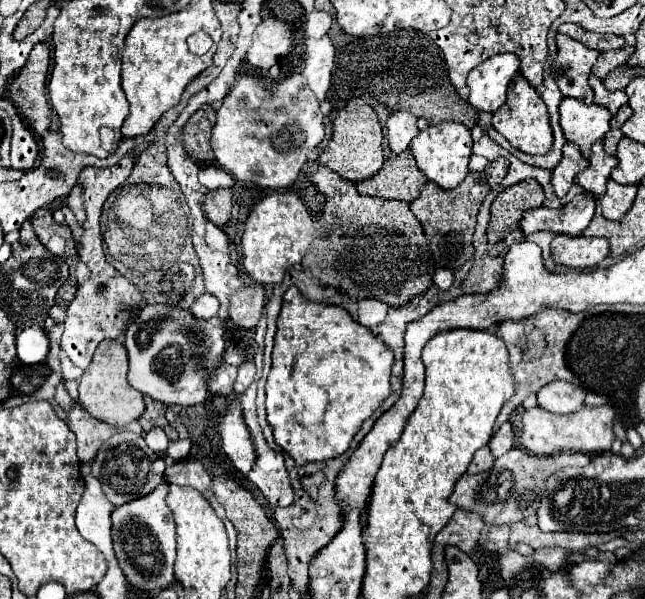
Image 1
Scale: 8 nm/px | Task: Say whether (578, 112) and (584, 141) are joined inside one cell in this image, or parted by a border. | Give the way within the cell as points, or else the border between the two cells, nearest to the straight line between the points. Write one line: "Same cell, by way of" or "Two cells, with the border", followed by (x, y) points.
Same cell, by way of (583, 126)

